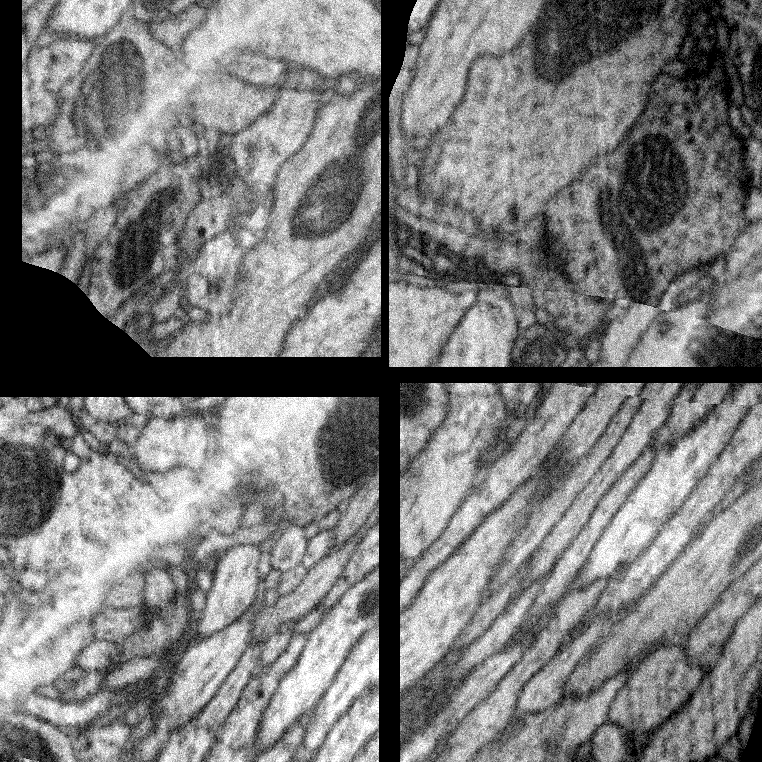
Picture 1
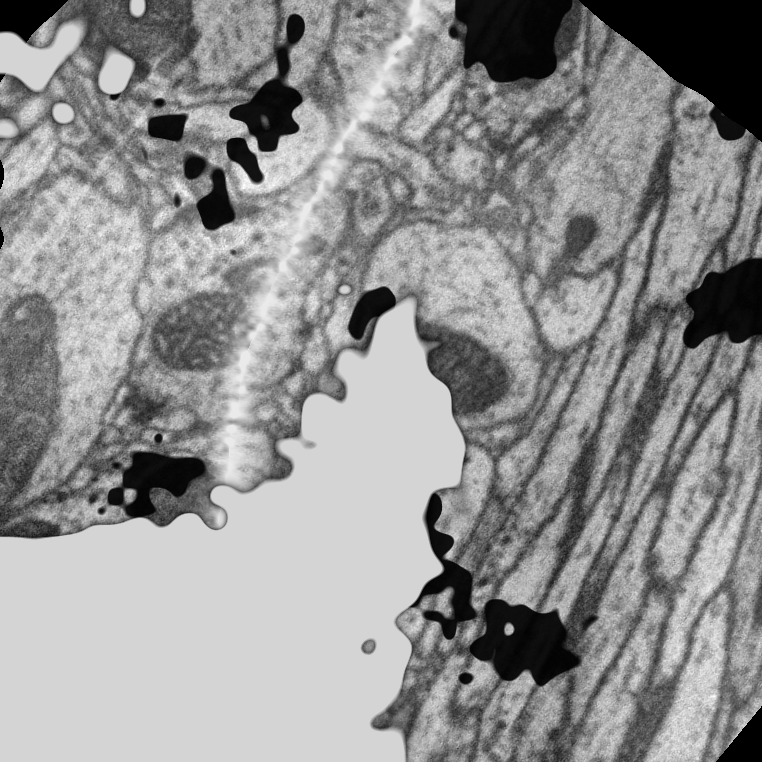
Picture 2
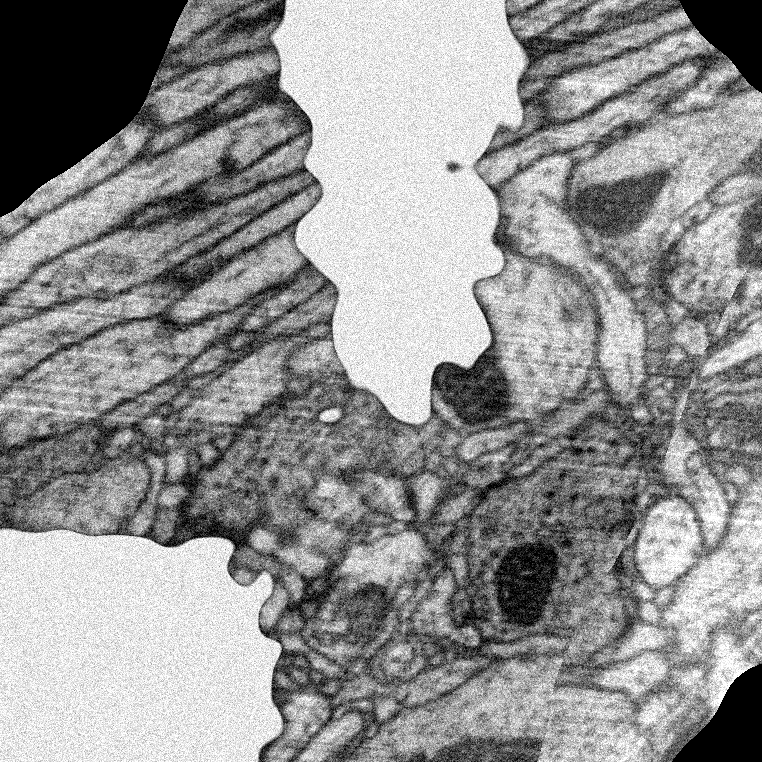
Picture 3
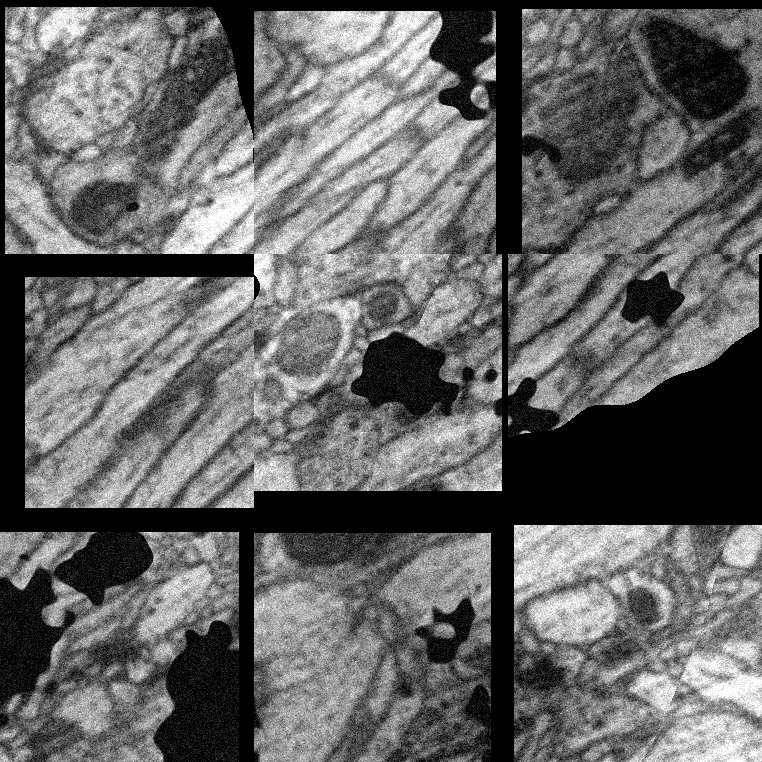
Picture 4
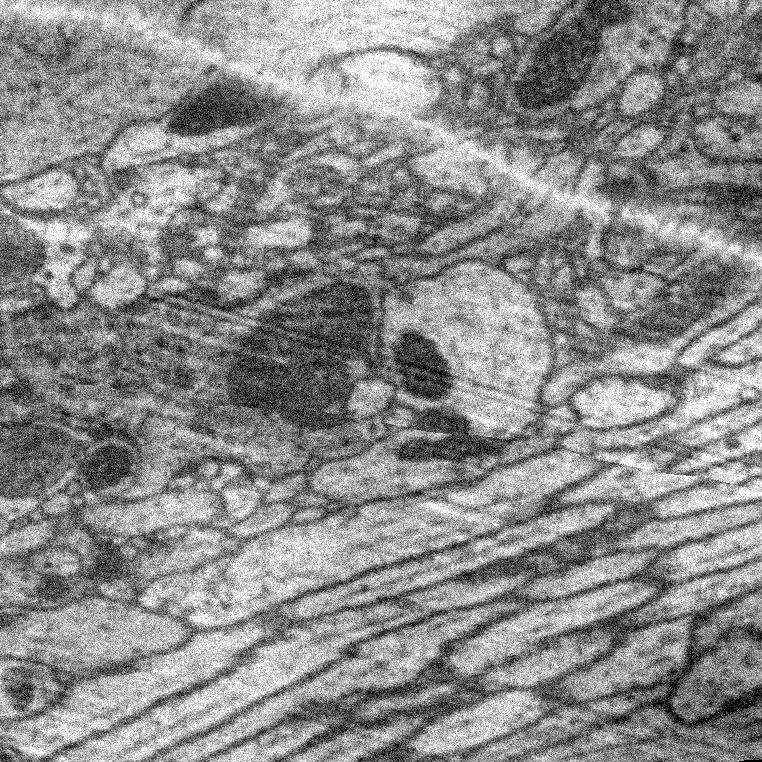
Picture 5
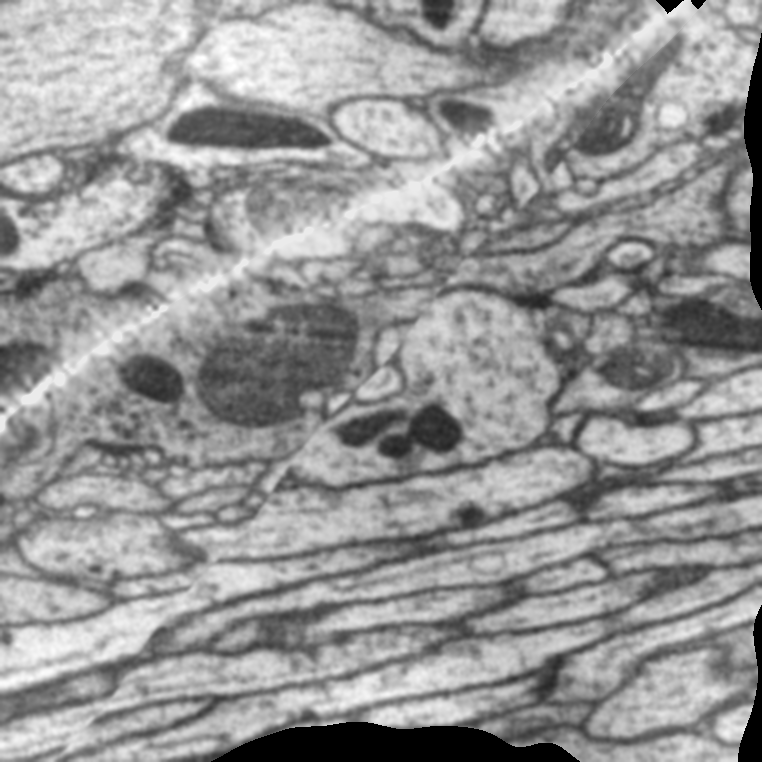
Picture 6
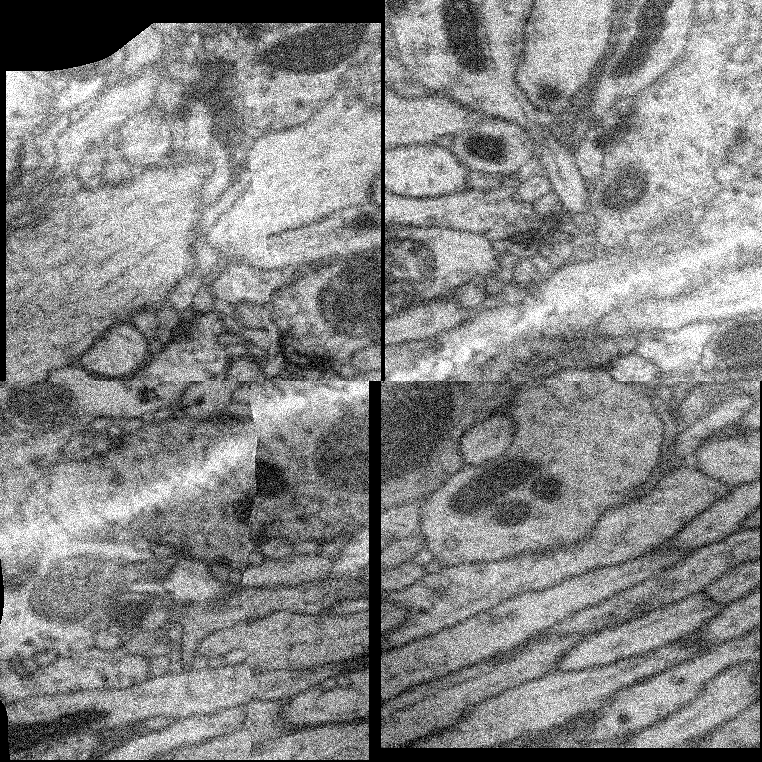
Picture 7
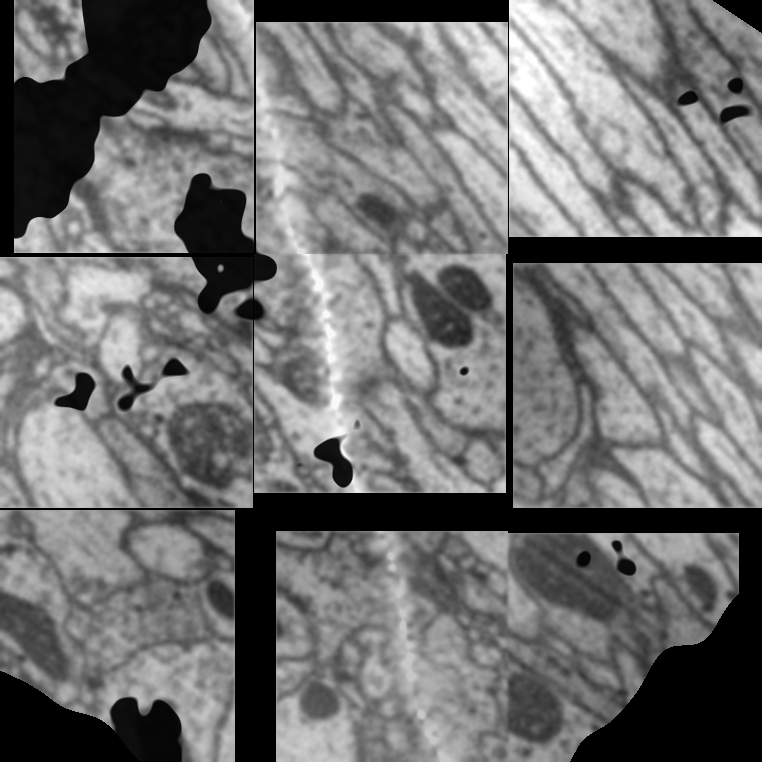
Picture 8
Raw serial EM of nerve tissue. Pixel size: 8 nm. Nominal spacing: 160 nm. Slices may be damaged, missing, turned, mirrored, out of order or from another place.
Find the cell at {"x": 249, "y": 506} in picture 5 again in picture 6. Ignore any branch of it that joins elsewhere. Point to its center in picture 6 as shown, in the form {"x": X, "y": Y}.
{"x": 215, "y": 477}

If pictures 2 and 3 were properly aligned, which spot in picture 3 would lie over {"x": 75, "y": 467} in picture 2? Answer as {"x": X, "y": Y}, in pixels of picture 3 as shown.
{"x": 401, "y": 720}

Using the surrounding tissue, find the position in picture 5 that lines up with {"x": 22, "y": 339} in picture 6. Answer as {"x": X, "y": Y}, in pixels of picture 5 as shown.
{"x": 64, "y": 349}

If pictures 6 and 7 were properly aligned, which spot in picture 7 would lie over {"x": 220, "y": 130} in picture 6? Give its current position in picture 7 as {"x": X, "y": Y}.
{"x": 285, "y": 240}

